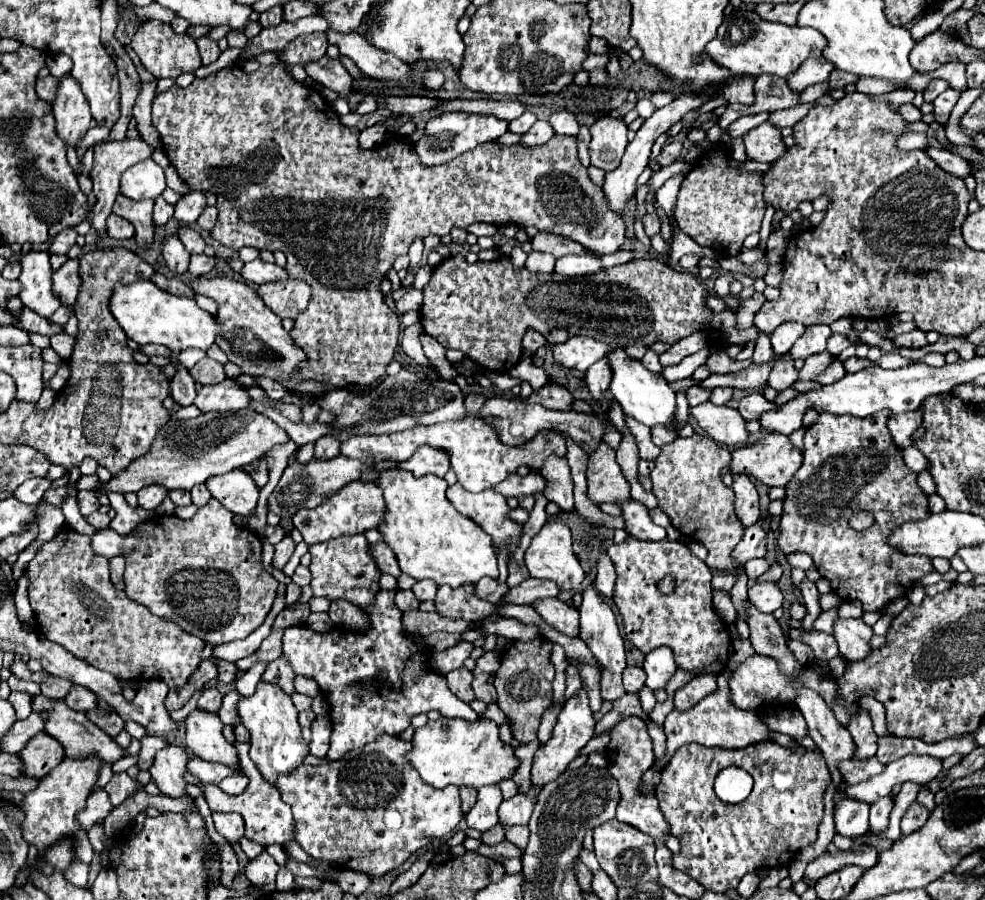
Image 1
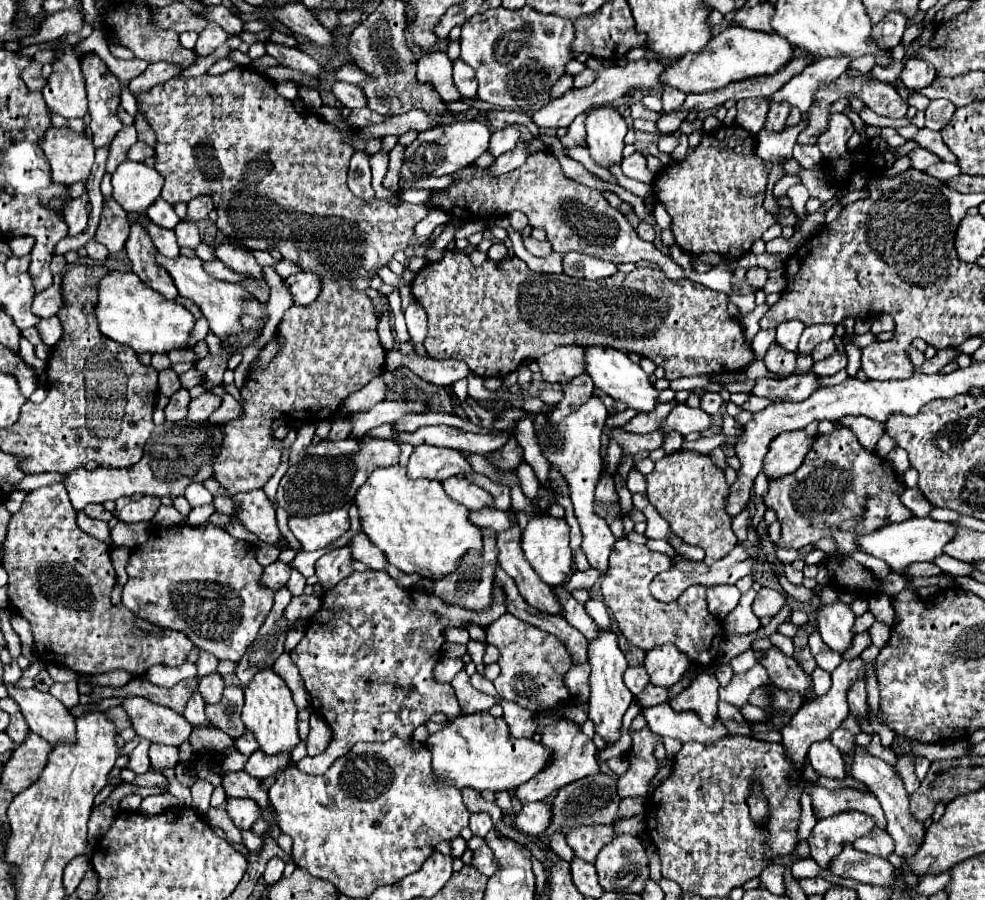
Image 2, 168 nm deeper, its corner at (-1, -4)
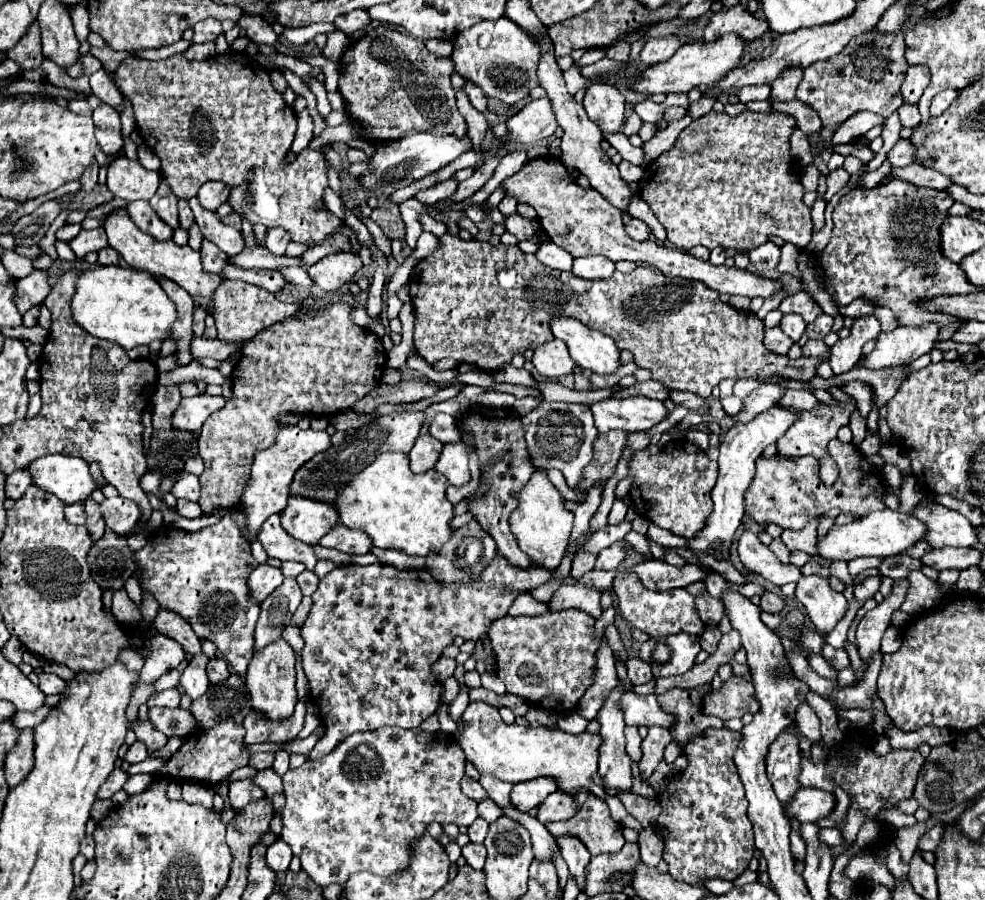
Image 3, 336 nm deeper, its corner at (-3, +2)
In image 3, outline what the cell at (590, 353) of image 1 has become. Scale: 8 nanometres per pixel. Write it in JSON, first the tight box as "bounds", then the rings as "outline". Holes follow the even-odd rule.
{"bounds":[532,340,576,378],"outline":[[[552,340],[550,344],[542,344],[540,348],[536,348],[532,364],[544,378],[558,378],[574,372],[576,368],[576,362],[572,360],[568,346],[564,346],[562,340]]]}

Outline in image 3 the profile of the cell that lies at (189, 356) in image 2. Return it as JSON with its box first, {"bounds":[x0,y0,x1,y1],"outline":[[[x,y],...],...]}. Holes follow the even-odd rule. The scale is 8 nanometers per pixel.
{"bounds":[190,338,242,362],"outline":[[[192,338],[192,342],[190,342],[190,352],[192,352],[192,356],[196,360],[200,360],[200,358],[216,358],[216,360],[222,362],[222,360],[228,360],[228,356],[234,354],[236,350],[240,350],[240,348],[242,348],[240,344],[232,346],[232,344],[222,342],[218,338],[214,338],[214,340]]]}

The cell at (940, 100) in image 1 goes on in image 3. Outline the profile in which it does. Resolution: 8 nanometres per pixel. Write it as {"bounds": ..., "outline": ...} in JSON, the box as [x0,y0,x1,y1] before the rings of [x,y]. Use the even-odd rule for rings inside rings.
{"bounds":[930,90,958,116],"outline":[[[944,90],[944,92],[936,94],[936,96],[932,98],[932,104],[930,104],[930,114],[932,114],[932,116],[940,116],[940,114],[956,100],[956,96],[958,96],[956,90]]]}

